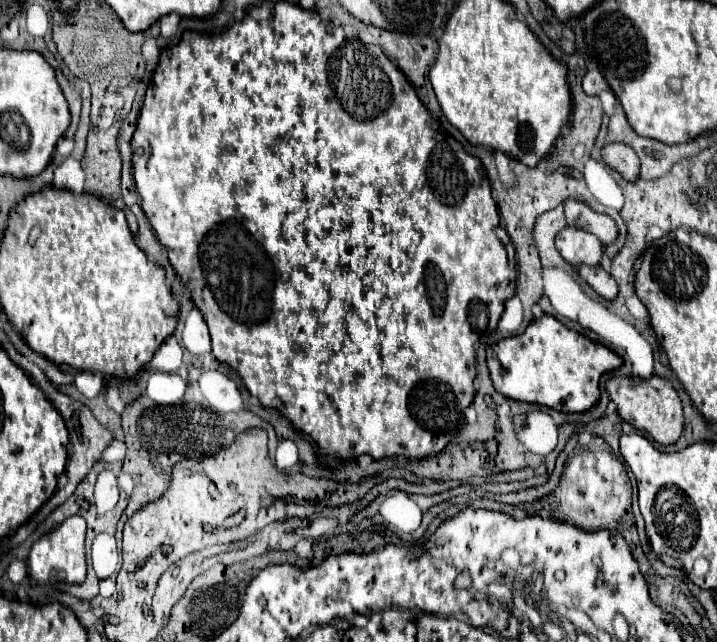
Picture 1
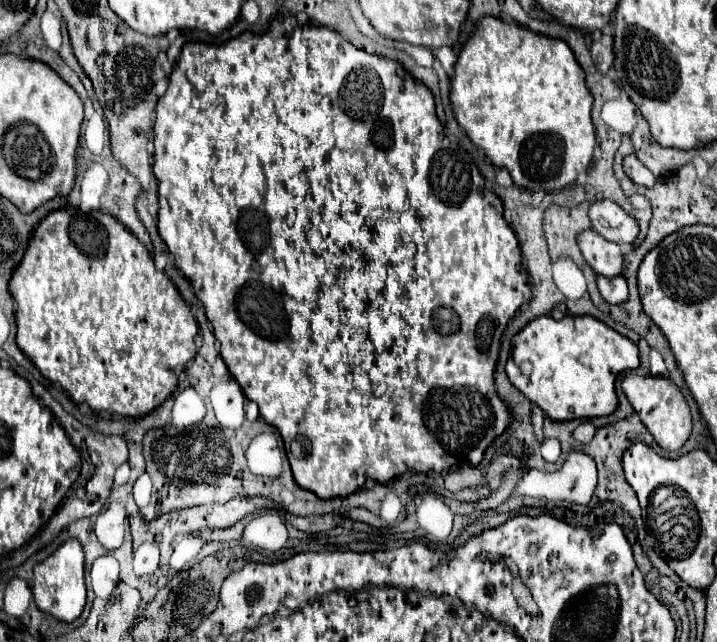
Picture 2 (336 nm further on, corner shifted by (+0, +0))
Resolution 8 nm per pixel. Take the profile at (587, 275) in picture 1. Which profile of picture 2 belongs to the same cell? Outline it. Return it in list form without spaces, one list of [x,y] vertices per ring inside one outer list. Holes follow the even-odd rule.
[[[597,276],[597,284],[599,284],[599,292],[601,292],[603,300],[609,304],[623,304],[629,296],[627,282],[623,280],[623,276],[615,276],[615,278]]]

